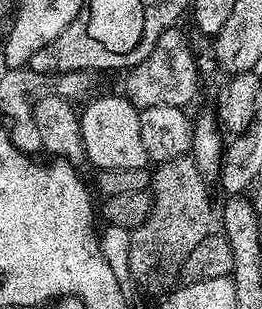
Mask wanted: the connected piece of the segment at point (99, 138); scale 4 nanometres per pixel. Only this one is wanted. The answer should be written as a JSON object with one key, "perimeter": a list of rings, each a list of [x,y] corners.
{"perimeter":[[[126,95],[99,96],[86,105],[87,109],[79,117],[81,142],[84,146],[86,163],[92,164],[95,170],[108,168],[109,170],[133,170],[144,167],[148,163],[147,151],[141,142],[141,122],[139,121],[140,109],[134,108]]]}

